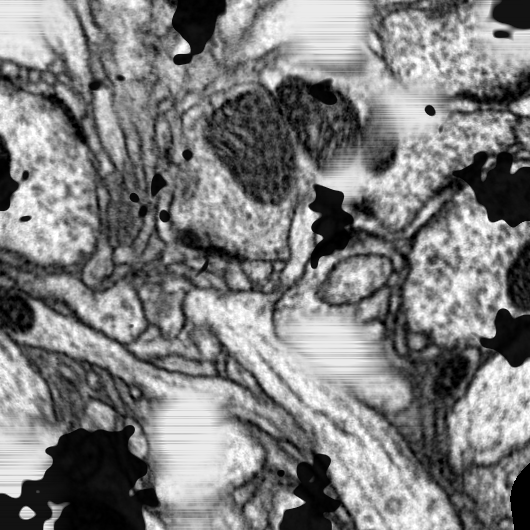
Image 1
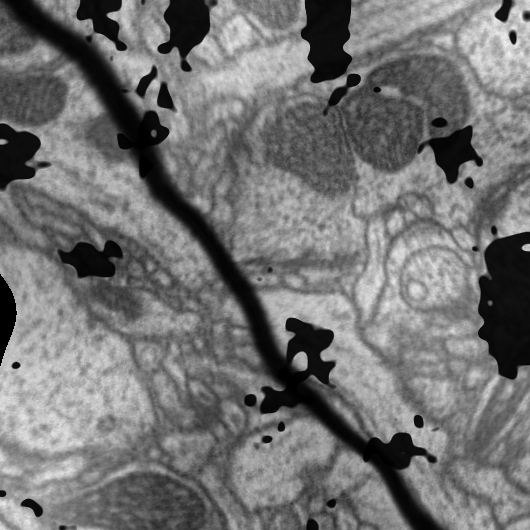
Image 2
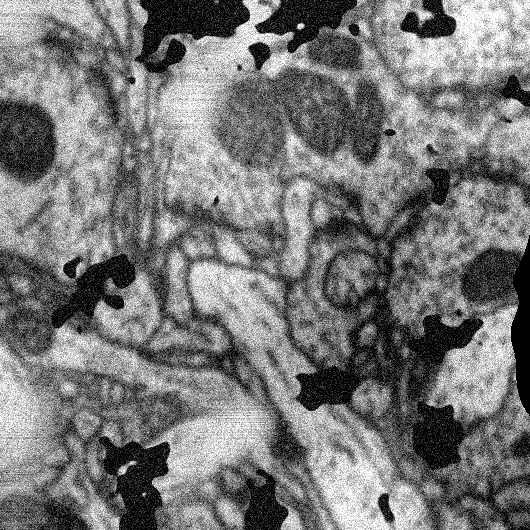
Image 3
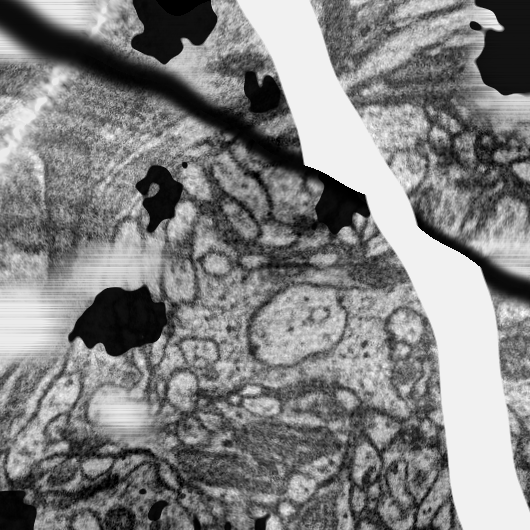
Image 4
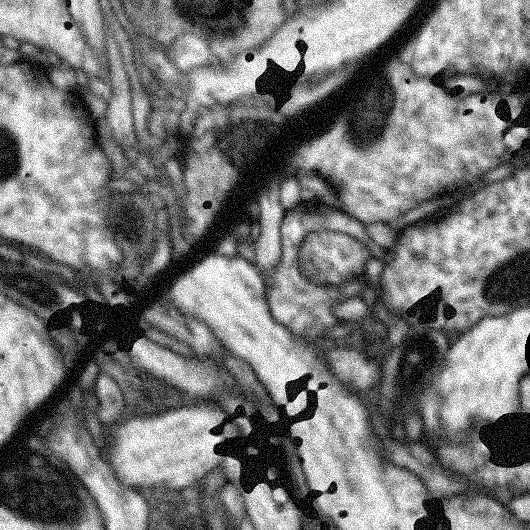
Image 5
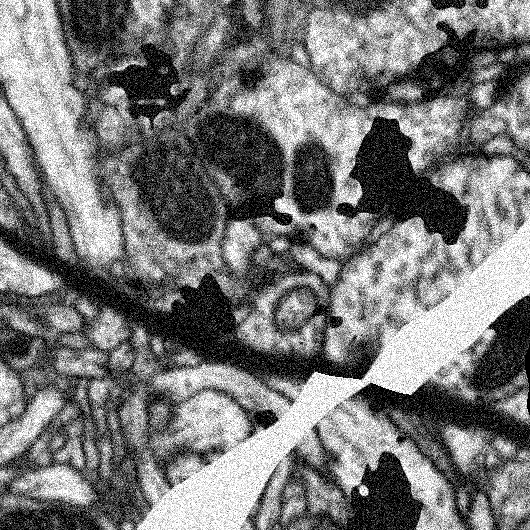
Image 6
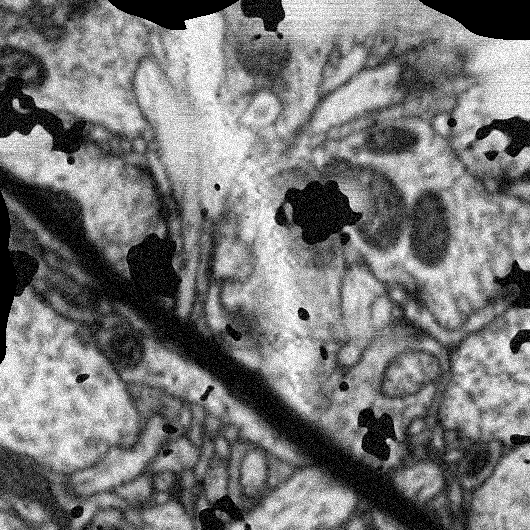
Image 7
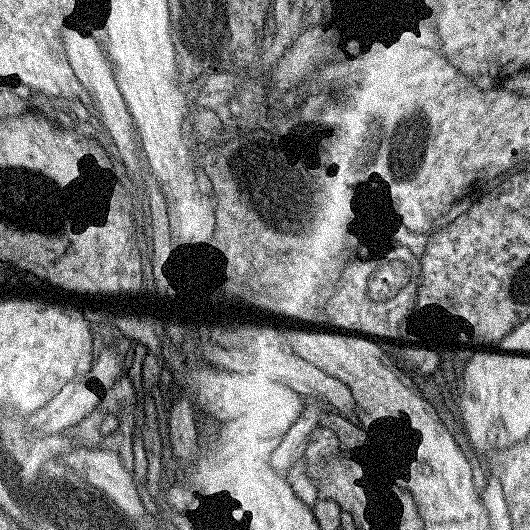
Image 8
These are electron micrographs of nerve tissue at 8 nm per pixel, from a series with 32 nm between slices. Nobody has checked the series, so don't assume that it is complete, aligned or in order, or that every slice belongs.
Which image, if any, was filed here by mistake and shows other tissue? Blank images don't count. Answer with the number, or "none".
4

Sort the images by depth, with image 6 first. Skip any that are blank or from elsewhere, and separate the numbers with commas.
6, 8, 7, 1, 3, 5, 2

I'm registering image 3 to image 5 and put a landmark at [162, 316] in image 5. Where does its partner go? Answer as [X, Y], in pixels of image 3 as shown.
[182, 334]

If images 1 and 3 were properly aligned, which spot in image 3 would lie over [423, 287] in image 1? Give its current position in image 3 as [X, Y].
[400, 289]

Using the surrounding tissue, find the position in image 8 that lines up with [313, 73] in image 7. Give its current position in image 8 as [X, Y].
[255, 45]

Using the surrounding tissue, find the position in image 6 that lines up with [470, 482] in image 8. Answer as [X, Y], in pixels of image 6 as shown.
[453, 501]

